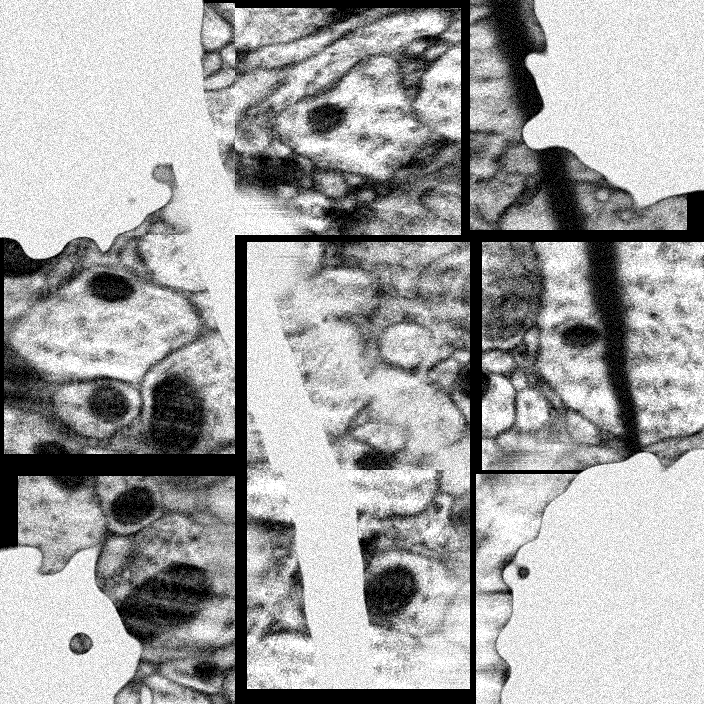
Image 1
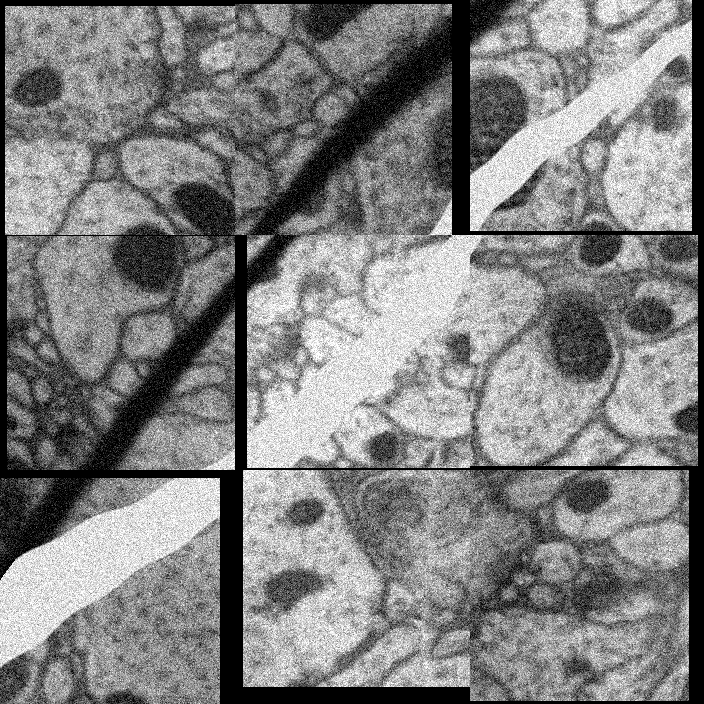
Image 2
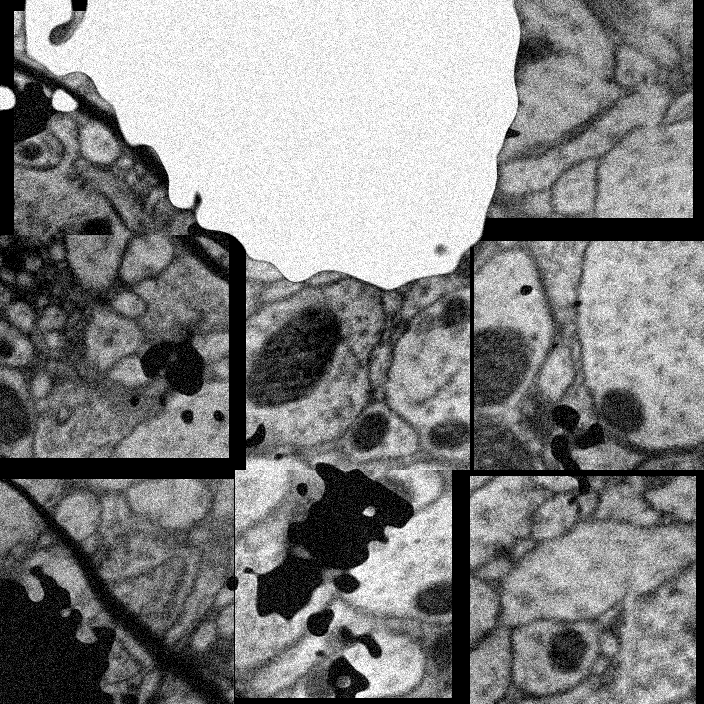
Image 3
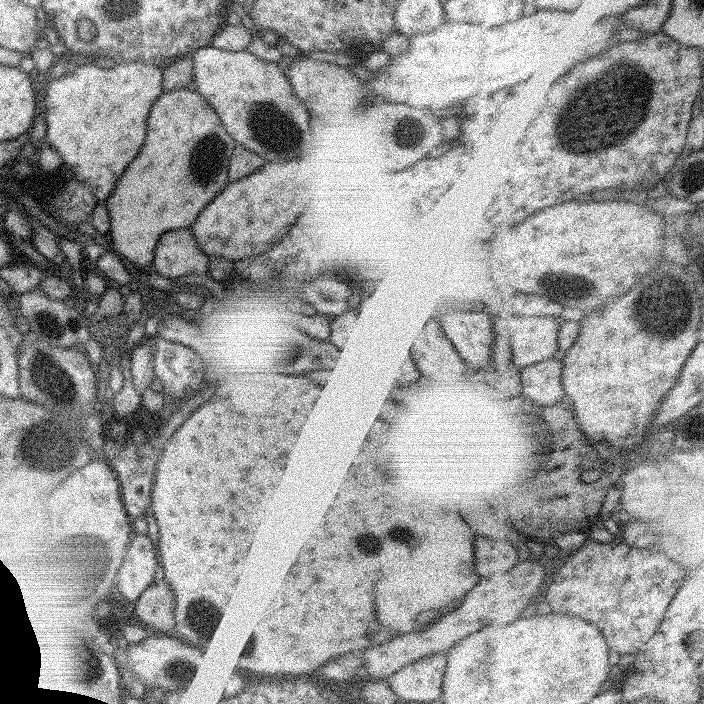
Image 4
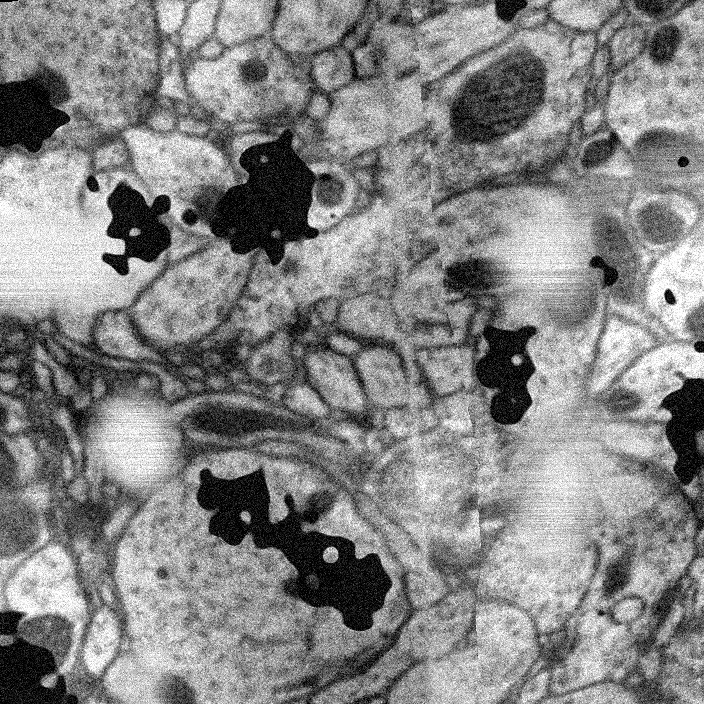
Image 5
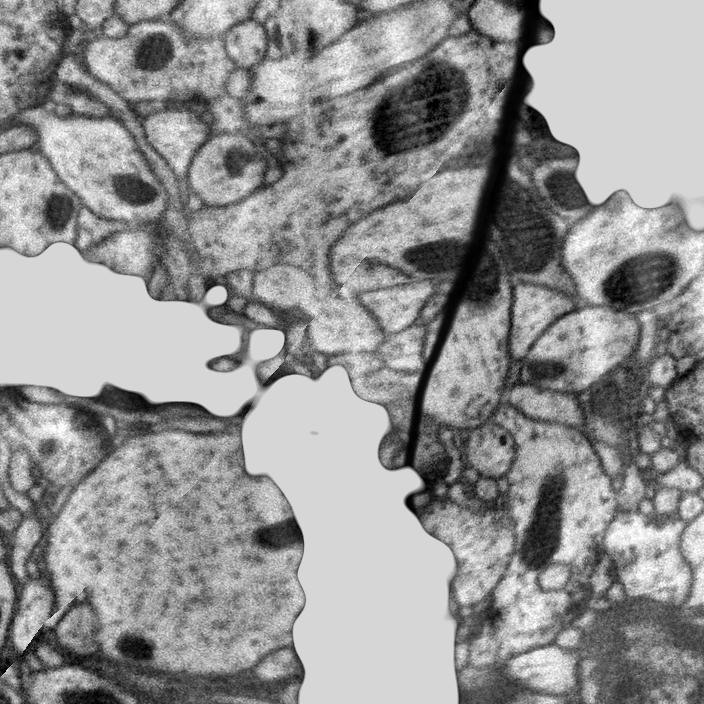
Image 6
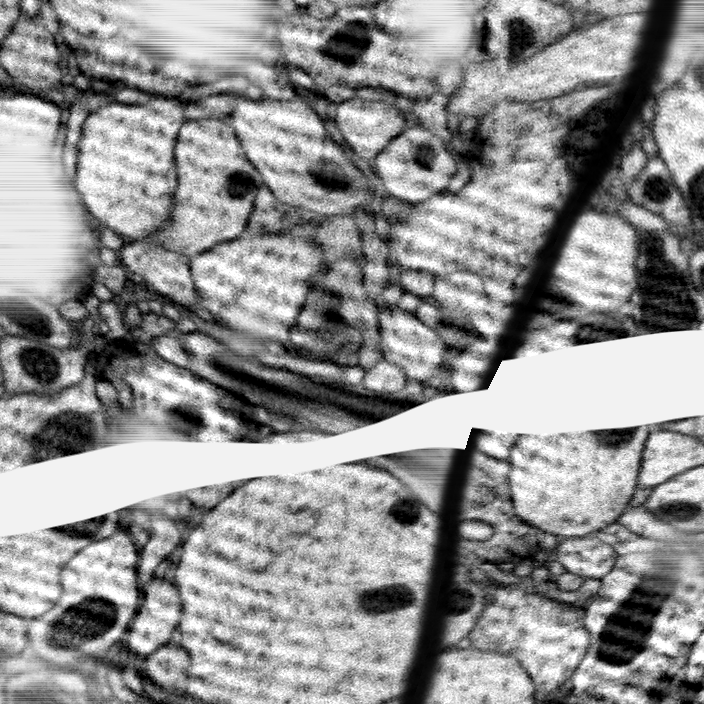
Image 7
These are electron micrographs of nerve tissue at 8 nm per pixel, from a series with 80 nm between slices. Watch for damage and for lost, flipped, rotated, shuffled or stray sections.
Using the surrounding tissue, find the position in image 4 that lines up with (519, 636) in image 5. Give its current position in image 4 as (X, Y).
(591, 655)

